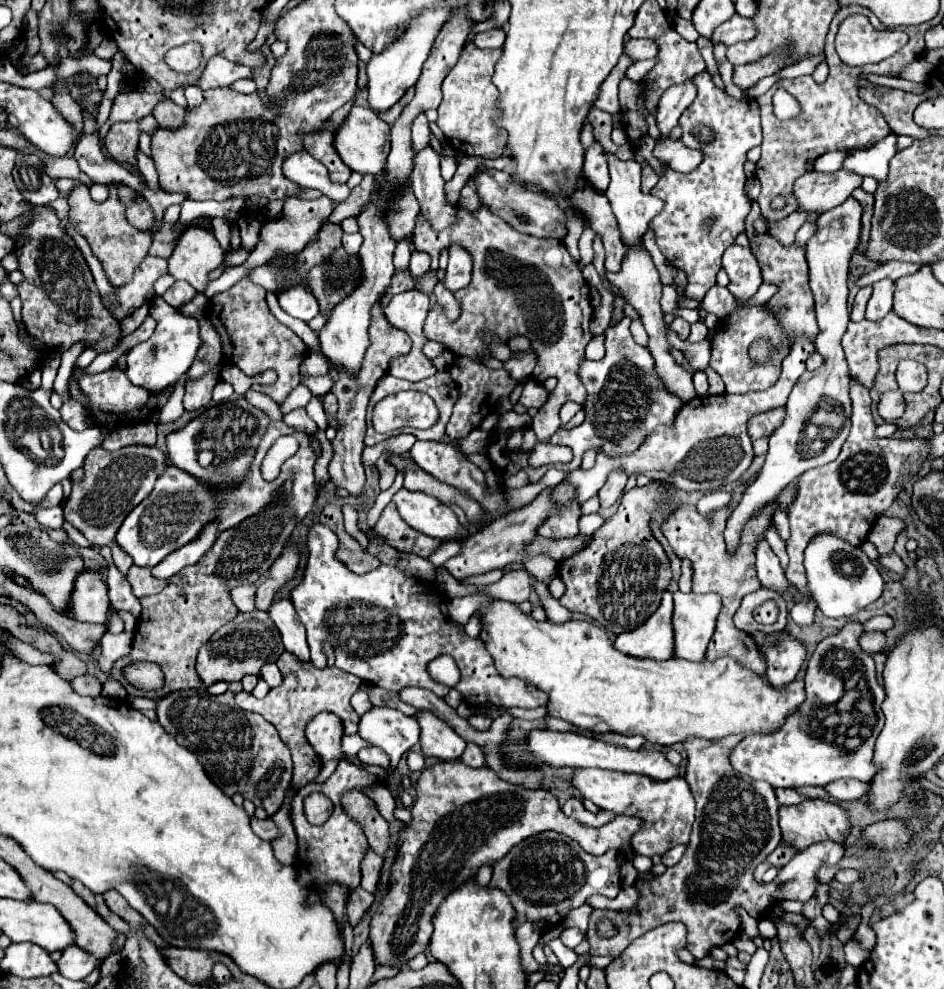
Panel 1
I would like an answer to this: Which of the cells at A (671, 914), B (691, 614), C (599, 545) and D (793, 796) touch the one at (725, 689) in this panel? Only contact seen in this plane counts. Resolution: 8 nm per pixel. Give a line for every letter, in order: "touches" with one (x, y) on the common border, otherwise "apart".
A: touches (713, 738)
B: touches (688, 660)
C: touches (599, 625)
D: apart

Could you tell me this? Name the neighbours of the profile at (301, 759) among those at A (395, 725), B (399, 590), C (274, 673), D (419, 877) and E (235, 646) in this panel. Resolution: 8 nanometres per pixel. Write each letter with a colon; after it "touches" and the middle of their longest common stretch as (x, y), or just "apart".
A: touches (357, 724)
B: touches (349, 672)
C: touches (281, 676)
D: apart
E: touches (278, 656)

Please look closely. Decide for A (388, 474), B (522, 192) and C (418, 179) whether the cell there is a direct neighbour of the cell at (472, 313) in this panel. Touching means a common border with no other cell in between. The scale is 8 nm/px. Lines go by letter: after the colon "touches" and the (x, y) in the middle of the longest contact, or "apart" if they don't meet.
A: apart
B: touches (515, 228)
C: touches (442, 228)

